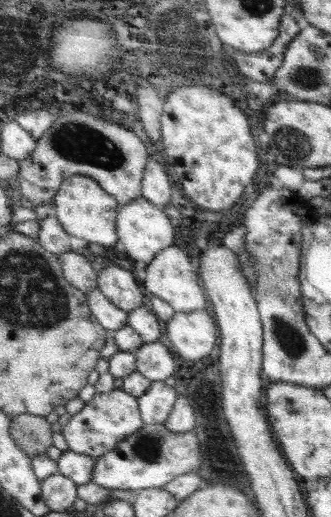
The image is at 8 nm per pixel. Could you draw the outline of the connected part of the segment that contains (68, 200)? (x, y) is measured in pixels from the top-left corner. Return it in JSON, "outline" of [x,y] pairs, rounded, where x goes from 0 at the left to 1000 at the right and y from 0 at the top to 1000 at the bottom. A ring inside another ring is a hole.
{"outline":[[[266,340],[205,344],[193,352],[193,360],[181,364],[181,375],[169,379],[163,398],[169,398],[169,410],[175,410],[187,437],[218,456],[254,460],[260,468],[296,468],[296,472],[314,472],[326,480],[338,480],[350,468],[363,468],[356,445],[350,445],[363,391],[338,375],[326,375],[302,360],[302,352],[290,352],[284,344],[266,344]]]}

